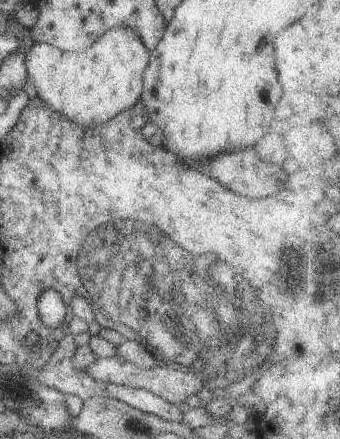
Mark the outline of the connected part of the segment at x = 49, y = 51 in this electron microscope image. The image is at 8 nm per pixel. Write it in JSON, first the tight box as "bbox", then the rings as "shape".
{"bbox":[26,26,150,129],"shape":[[[119,26],[103,33],[93,45],[79,53],[63,51],[49,44],[33,43],[26,55],[26,68],[38,96],[49,107],[89,129],[93,125],[105,124],[107,120],[128,110],[142,99],[144,73],[149,65],[150,55],[150,49],[134,29]]]}

